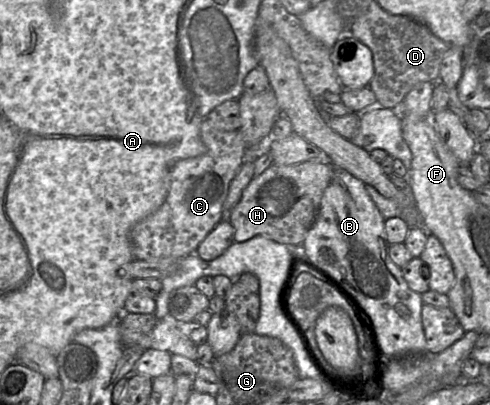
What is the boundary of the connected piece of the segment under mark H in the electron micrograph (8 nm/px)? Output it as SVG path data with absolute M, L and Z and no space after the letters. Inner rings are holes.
M328 160L306 161L296 165L272 164L260 176L253 178L229 215L228 220L234 227L234 241L244 242L255 236L264 236L290 247L301 247L316 219L323 192L331 183L333 173L334 166Z

